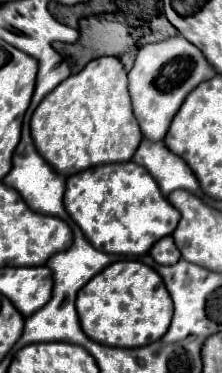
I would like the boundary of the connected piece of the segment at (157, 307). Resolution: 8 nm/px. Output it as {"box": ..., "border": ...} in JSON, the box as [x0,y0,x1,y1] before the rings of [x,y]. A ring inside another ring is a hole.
{"box":[76,260,172,347],"border":[[[138,260],[110,263],[78,293],[76,309],[82,331],[108,347],[144,347],[158,341],[172,321],[172,299],[160,275]]]}

